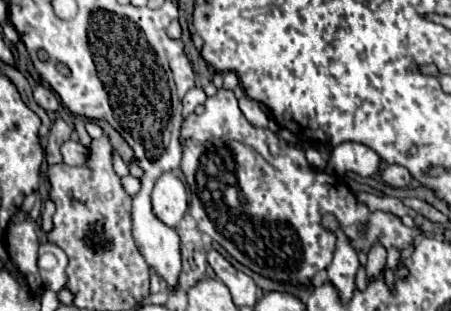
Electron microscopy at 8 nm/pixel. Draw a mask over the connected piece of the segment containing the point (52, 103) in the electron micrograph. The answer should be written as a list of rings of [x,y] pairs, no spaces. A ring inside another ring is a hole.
[[[36,85],[36,89],[34,89],[34,101],[36,101],[42,109],[52,111],[52,113],[60,107],[58,97],[56,97],[48,87],[44,87],[44,85]]]

